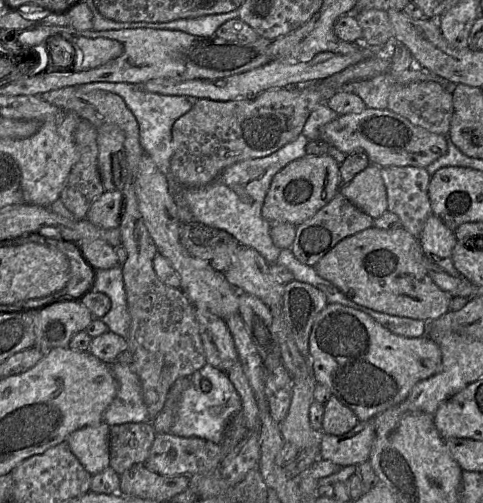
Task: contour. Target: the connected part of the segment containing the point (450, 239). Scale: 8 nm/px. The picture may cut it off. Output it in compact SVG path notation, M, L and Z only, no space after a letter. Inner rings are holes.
M431 214L419 236L427 258L451 276L460 276L452 261L452 251L458 242L454 232L435 214Z

